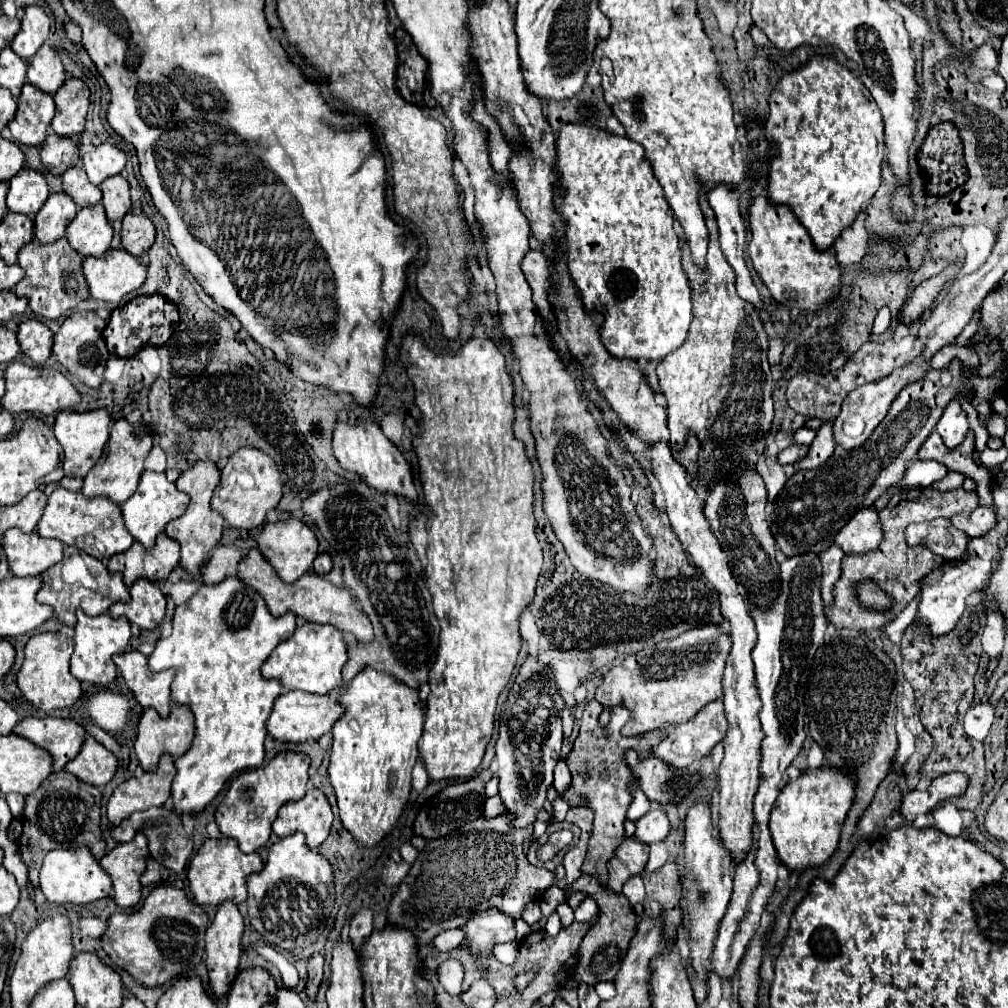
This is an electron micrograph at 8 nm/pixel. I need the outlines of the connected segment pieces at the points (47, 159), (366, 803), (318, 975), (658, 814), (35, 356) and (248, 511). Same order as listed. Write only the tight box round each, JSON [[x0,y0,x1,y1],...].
[[40,133,80,175],[328,669,424,849],[306,953,324,999],[636,809,670,843],[18,319,52,365],[212,447,282,529]]

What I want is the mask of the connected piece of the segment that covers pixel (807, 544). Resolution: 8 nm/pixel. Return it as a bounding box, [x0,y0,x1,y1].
[770,361,1002,557]

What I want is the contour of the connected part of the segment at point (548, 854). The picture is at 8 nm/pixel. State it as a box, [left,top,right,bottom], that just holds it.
[536,829,572,861]

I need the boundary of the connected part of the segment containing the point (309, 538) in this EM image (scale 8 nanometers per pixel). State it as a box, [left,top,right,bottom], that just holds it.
[256,517,318,583]

